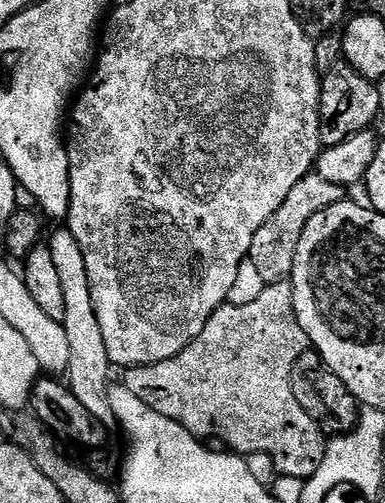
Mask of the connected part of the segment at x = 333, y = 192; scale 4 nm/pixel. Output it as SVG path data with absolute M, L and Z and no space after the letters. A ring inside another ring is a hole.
M310 172L307 177L301 178L299 184L295 184L295 188L291 188L287 200L283 200L283 204L279 204L279 212L275 212L275 216L271 216L271 220L267 220L267 224L263 224L263 228L259 228L259 232L255 232L255 236L251 240L248 257L251 264L255 264L259 276L263 276L266 284L286 281L292 275L299 236L303 236L303 228L307 224L307 220L311 220L311 216L331 208L336 202L342 201L346 194L346 187L331 184L331 180L323 180L323 176L319 176L315 172Z

